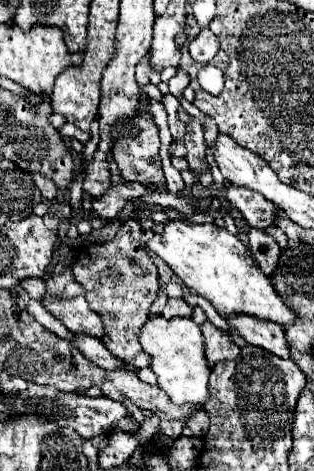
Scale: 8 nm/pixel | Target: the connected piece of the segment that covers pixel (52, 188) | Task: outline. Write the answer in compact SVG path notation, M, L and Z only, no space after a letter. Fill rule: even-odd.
M34 174L34 182L36 182L36 186L40 188L44 200L54 200L54 198L56 198L58 188L56 188L56 184L54 184L52 180L48 180L48 178L40 176L40 174Z

